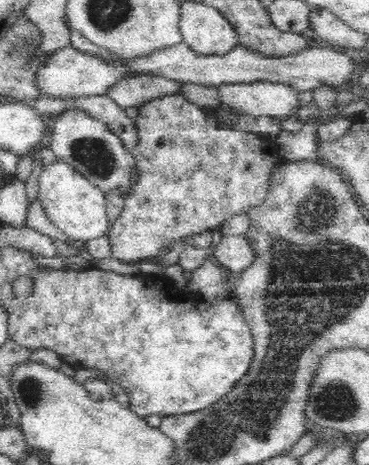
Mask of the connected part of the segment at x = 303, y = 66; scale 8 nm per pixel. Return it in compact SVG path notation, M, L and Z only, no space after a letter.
M185 42L177 43L171 47L154 51L152 54L143 54L141 57L121 58L120 63L135 74L150 74L165 76L182 83L194 83L203 86L221 86L223 83L253 83L255 81L273 81L285 83L297 90L313 90L325 83L333 88L344 86L347 79L351 79L353 63L351 58L345 56L344 50L327 46L326 44L313 44L311 47L297 53L281 56L280 58L267 57L239 45L227 55L201 55Z

